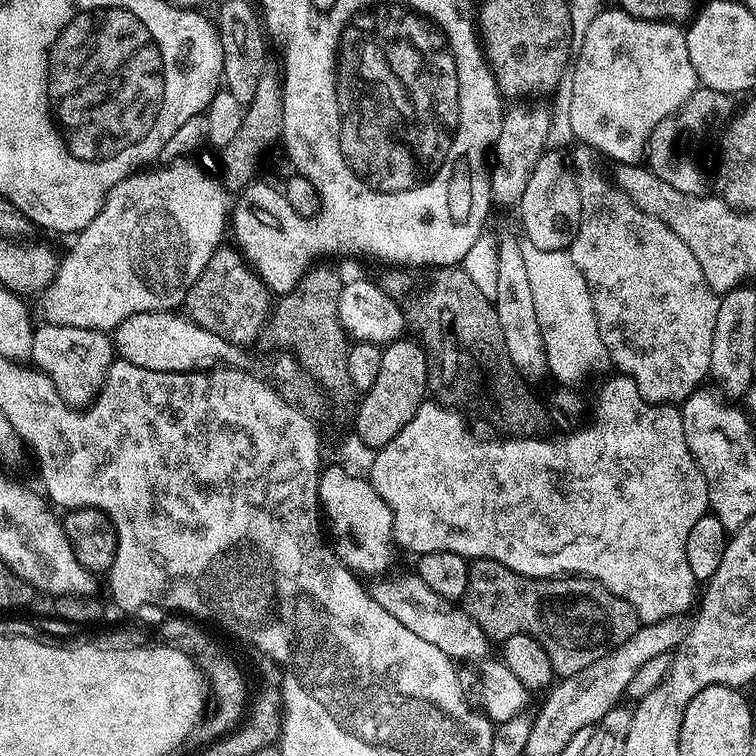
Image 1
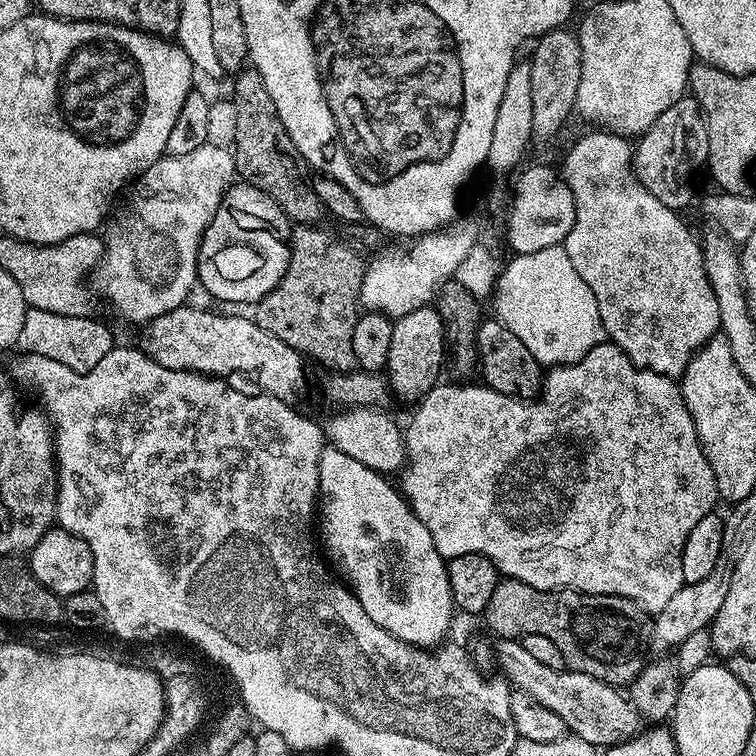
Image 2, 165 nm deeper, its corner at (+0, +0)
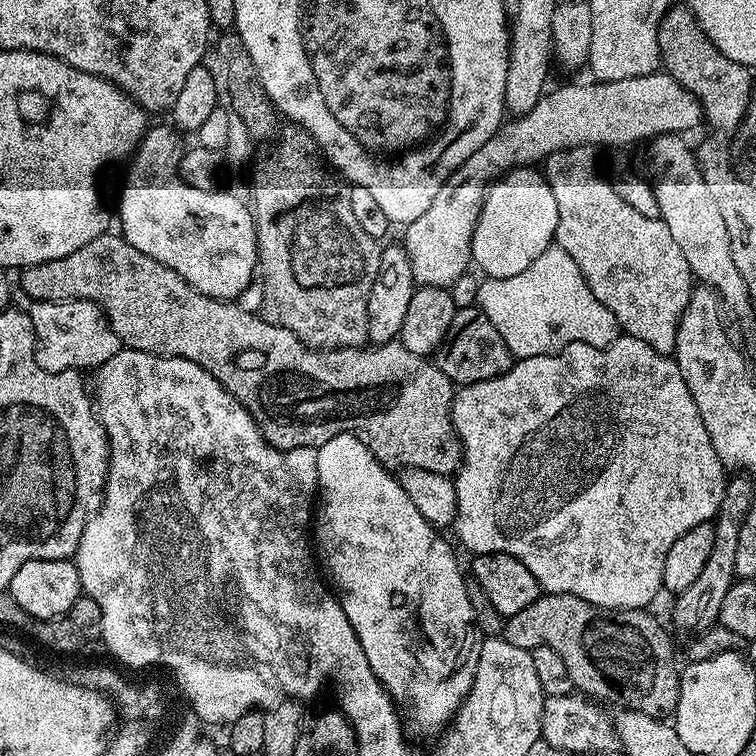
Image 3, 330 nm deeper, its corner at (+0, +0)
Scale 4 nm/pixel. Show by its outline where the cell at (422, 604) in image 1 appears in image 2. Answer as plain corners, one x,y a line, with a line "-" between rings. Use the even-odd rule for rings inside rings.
501,640
495,641
496,663
499,671
508,681
509,685
517,693
525,692
529,701
535,701
548,710
554,711
562,718
567,731
571,735
578,738
586,738
586,742
597,746
611,746
613,744
621,744
624,740
631,740
641,731
642,717
636,708
632,705
631,699
627,695
624,696
619,687
608,684
605,680
594,678
590,674
582,674
574,672
567,668
562,670
550,670
550,666
544,665
542,662
536,661
527,651
526,646
522,646
519,640

